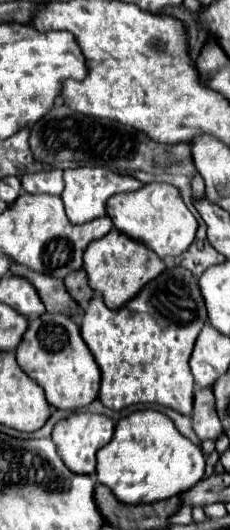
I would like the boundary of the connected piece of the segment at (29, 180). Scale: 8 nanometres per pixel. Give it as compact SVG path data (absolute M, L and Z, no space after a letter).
M52 168L52 170L42 170L34 174L24 174L22 176L22 188L28 194L36 192L46 192L46 194L60 194L64 190L64 180L62 180L62 170Z

